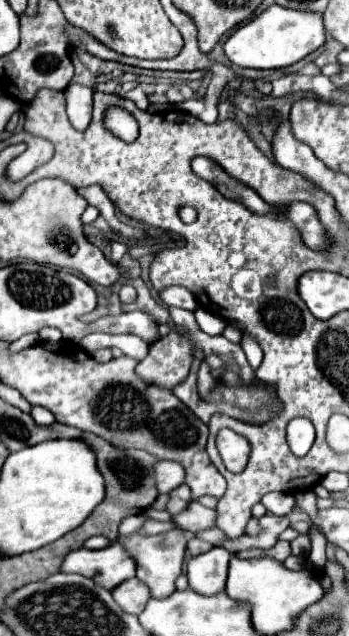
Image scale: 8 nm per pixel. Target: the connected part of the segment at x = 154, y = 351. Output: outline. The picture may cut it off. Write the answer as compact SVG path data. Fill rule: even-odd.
M174 327L166 337L150 343L148 355L136 365L136 375L156 387L174 389L188 377L194 345L186 331Z

